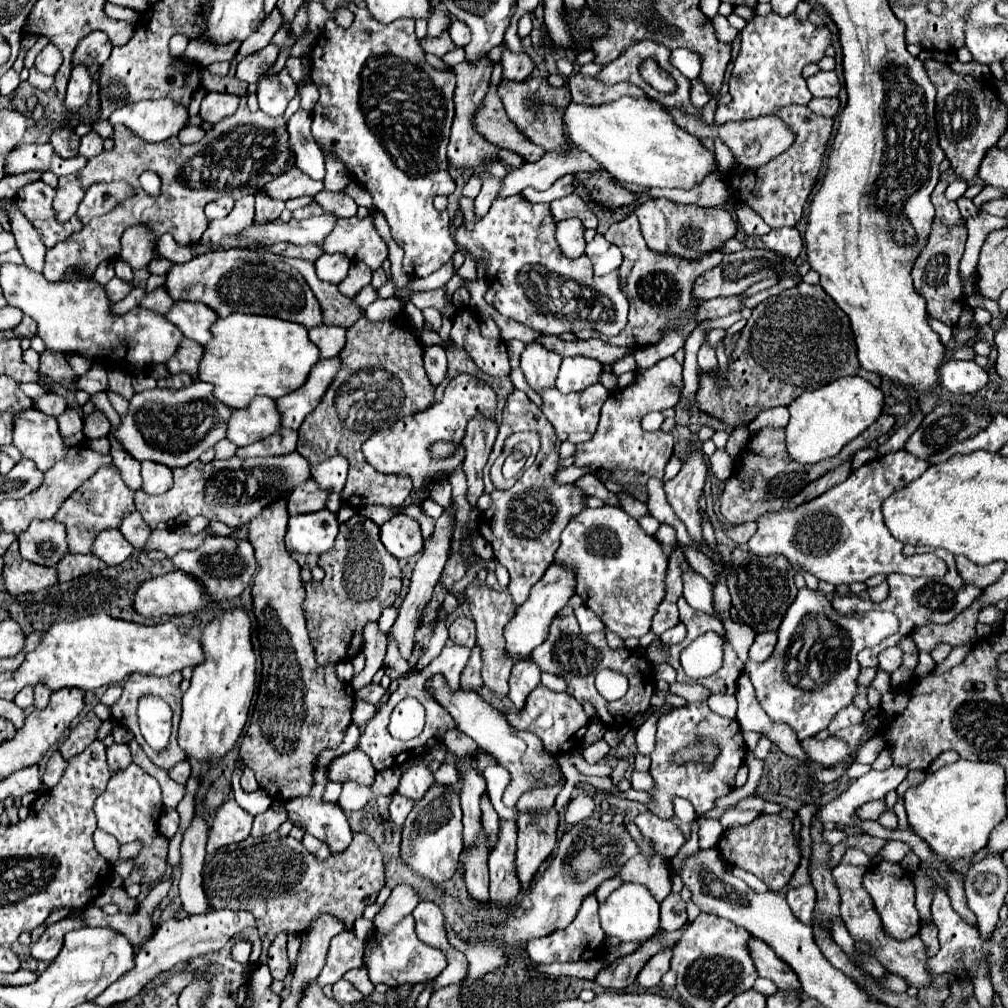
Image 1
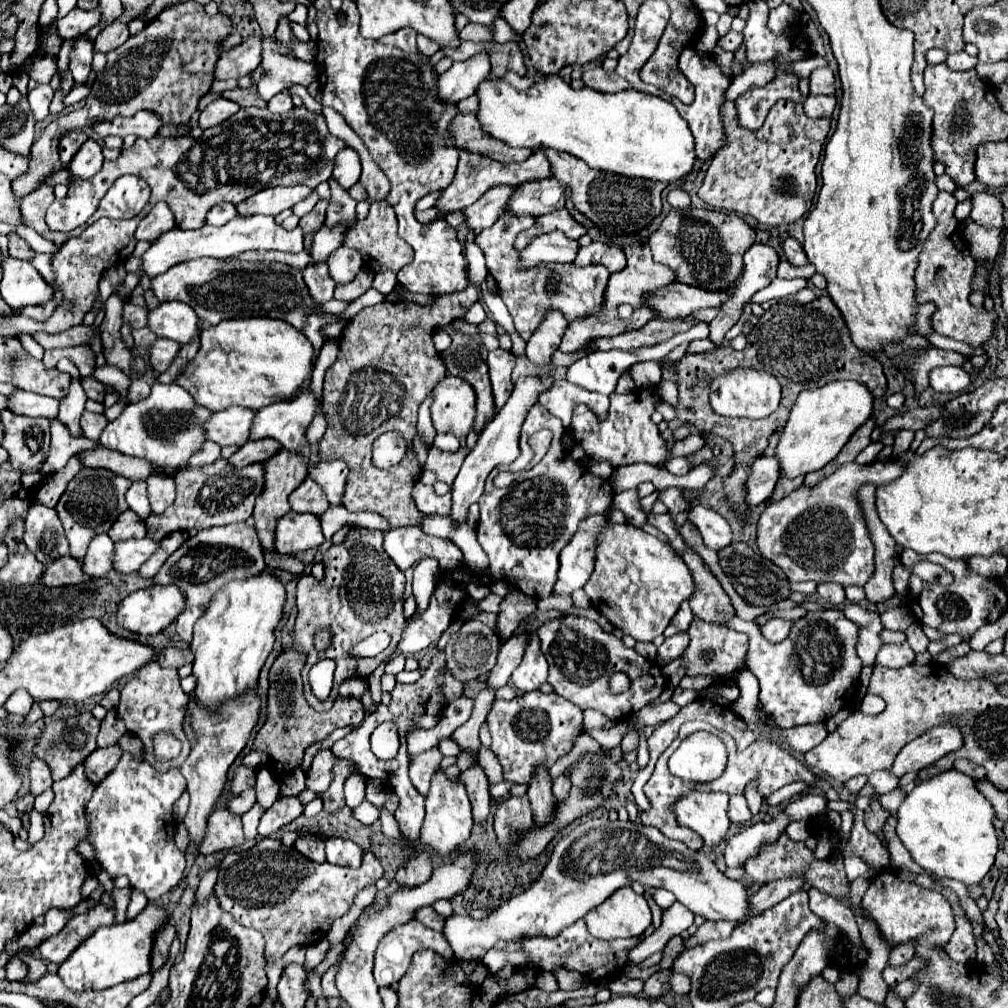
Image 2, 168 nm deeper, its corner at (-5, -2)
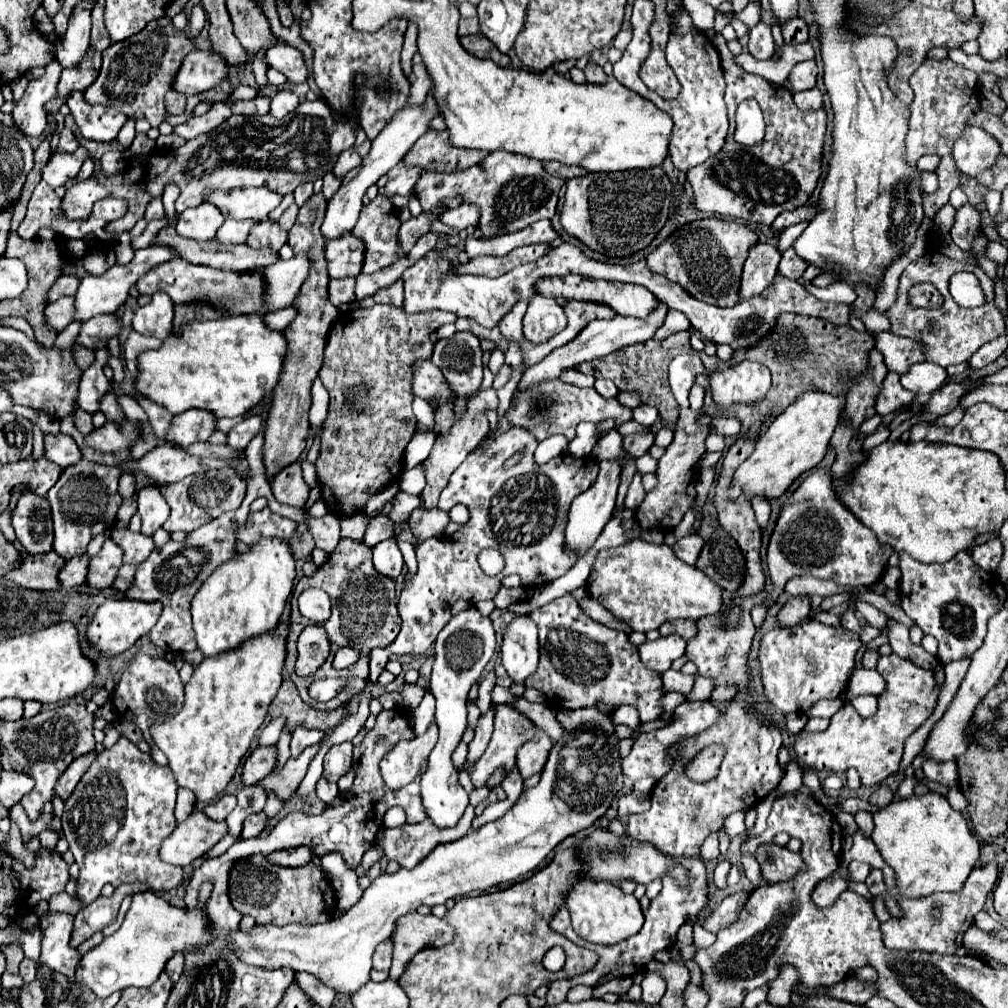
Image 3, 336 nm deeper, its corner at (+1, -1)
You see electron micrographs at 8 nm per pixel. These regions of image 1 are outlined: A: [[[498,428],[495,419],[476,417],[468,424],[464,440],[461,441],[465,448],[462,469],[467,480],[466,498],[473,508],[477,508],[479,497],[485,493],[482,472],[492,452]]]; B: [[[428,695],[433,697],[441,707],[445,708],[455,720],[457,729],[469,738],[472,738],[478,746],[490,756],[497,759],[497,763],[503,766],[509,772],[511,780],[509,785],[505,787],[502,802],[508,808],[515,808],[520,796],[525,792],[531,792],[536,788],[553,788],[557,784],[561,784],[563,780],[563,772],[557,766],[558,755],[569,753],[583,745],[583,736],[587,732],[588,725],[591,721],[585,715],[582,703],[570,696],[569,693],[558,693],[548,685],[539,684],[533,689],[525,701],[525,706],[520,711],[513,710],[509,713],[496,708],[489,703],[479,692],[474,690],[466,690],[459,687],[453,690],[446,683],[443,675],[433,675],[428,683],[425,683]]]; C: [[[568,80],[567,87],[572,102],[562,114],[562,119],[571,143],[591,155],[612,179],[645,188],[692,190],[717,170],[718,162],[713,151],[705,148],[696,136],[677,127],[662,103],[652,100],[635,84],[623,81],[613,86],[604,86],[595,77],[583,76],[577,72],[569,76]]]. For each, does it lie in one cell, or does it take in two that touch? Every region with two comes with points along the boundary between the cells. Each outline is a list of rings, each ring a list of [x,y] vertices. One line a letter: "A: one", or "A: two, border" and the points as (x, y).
A: one
B: two, border (505, 712), (505, 718), (511, 726), (518, 730), (531, 731), (544, 747), (556, 756)
C: two, border (651, 100), (645, 97), (621, 96), (608, 103), (593, 106), (572, 102)

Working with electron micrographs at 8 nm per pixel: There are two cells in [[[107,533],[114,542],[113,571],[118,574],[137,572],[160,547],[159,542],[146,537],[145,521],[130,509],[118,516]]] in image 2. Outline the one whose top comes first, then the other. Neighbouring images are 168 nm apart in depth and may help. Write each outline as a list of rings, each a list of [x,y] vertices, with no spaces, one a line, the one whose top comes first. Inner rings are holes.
[[[127,509],[118,516],[117,522],[114,522],[107,533],[113,542],[118,542],[145,538],[147,529],[145,521],[142,521],[133,510]]]
[[[148,537],[114,542],[113,571],[118,574],[137,572],[159,547],[159,542]]]

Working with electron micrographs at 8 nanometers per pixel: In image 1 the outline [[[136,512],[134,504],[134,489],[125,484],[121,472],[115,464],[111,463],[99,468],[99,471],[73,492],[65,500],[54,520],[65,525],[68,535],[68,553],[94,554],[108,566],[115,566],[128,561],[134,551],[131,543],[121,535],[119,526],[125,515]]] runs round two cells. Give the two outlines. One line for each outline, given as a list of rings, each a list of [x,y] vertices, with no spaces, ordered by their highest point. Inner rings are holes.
[[[111,463],[99,468],[99,471],[89,480],[73,492],[68,500],[65,500],[54,520],[65,525],[68,535],[68,553],[89,554],[97,533],[121,526],[125,515],[136,512],[134,504],[134,489],[125,484],[121,472],[115,464]]]
[[[110,528],[97,533],[97,538],[91,547],[91,554],[103,560],[108,566],[115,566],[128,561],[133,551],[134,547],[117,528]]]

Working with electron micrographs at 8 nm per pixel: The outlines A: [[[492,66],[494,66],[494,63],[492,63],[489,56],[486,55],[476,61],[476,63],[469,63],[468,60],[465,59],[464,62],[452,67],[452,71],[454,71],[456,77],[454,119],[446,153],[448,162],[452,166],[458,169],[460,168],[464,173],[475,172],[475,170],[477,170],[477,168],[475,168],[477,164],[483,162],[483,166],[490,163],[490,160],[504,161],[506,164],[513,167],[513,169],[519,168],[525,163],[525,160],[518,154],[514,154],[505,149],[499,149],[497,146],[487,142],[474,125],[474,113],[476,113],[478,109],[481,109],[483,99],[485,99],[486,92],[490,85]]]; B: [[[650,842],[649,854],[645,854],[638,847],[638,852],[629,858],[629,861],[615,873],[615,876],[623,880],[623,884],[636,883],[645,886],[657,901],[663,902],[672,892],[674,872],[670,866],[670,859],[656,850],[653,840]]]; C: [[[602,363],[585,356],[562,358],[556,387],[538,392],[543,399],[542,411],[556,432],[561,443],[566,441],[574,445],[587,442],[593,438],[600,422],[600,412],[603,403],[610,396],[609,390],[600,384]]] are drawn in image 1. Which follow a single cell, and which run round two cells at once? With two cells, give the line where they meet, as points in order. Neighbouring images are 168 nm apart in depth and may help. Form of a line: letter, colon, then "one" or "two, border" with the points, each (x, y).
A: one
B: one
C: two, border (598, 383), (595, 382), (580, 391), (569, 393), (563, 393), (555, 387)

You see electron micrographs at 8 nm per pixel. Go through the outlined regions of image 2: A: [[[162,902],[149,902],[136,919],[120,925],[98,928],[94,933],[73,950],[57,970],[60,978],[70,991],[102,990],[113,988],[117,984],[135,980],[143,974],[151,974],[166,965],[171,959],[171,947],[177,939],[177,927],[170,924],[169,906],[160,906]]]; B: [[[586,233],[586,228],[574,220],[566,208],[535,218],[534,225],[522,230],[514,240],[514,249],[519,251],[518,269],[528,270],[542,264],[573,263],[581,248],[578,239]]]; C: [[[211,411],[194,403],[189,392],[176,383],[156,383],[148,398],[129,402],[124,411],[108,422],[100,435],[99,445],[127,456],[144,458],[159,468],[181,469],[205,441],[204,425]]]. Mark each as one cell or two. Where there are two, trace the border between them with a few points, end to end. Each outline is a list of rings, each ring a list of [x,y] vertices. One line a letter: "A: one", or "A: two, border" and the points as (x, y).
A: two, border (169, 924), (166, 924), (154, 936), (153, 946), (150, 950), (150, 967), (152, 971)
B: two, border (577, 241), (561, 231), (555, 230), (535, 236), (518, 250)
C: one

